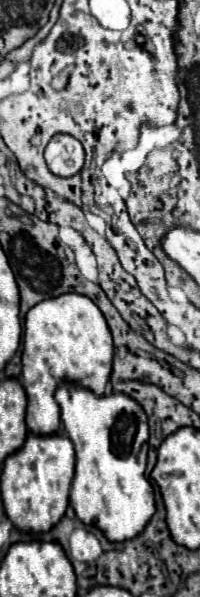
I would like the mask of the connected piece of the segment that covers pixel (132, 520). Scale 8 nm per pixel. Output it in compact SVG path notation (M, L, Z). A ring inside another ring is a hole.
M62 382L54 394L60 404L64 432L76 448L76 474L70 504L78 520L98 526L110 542L124 542L144 530L154 506L154 486L146 478L148 416L128 394L112 392L96 396L74 382Z

